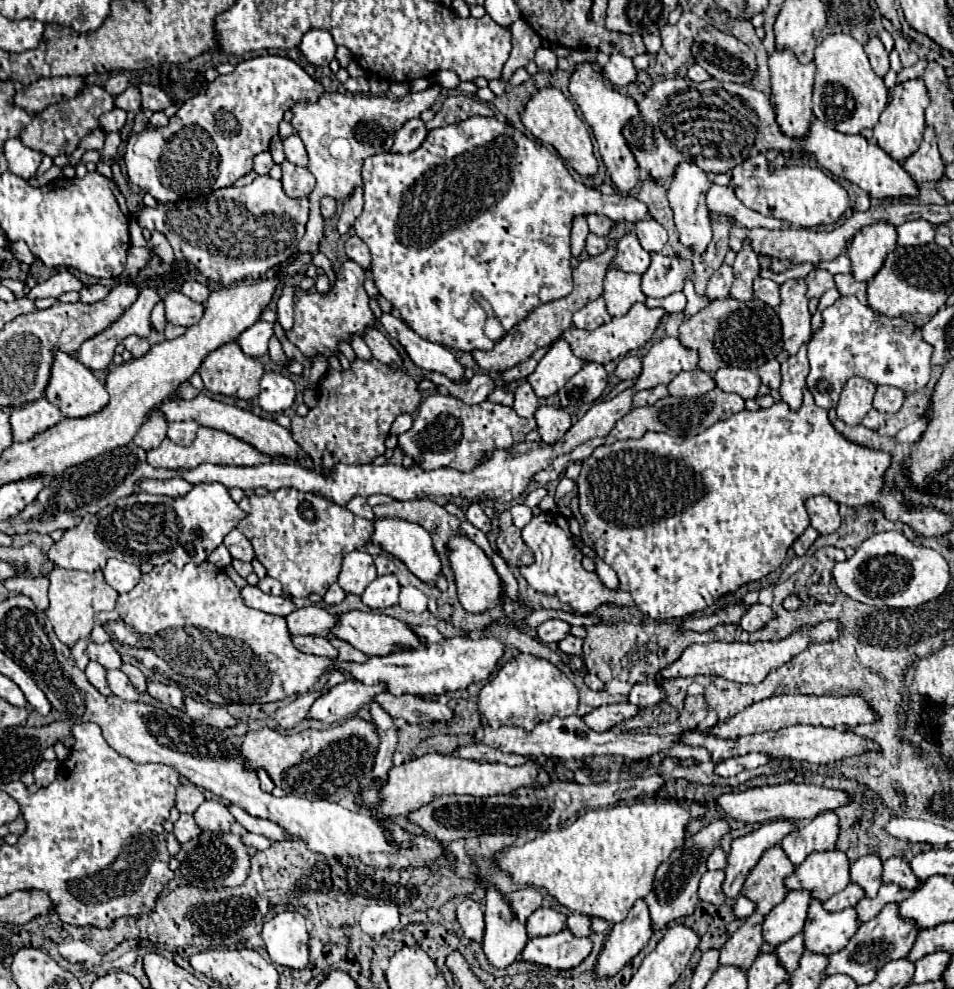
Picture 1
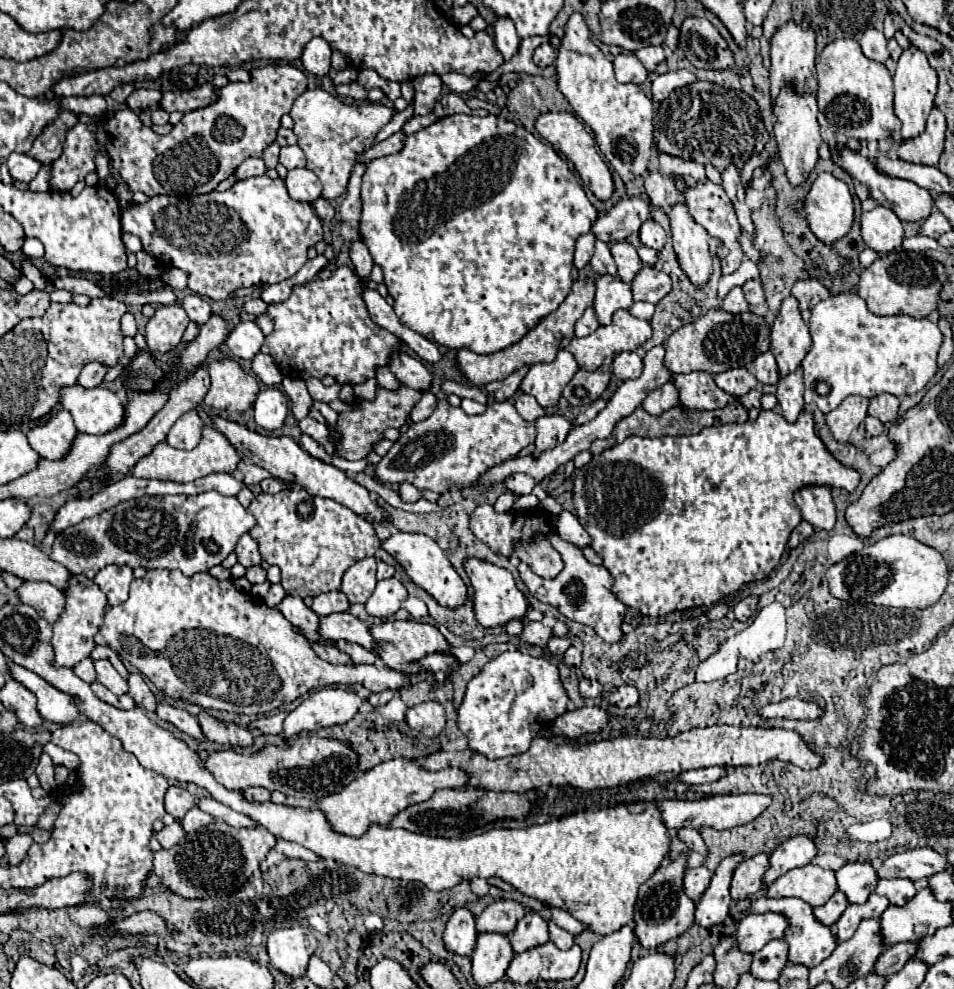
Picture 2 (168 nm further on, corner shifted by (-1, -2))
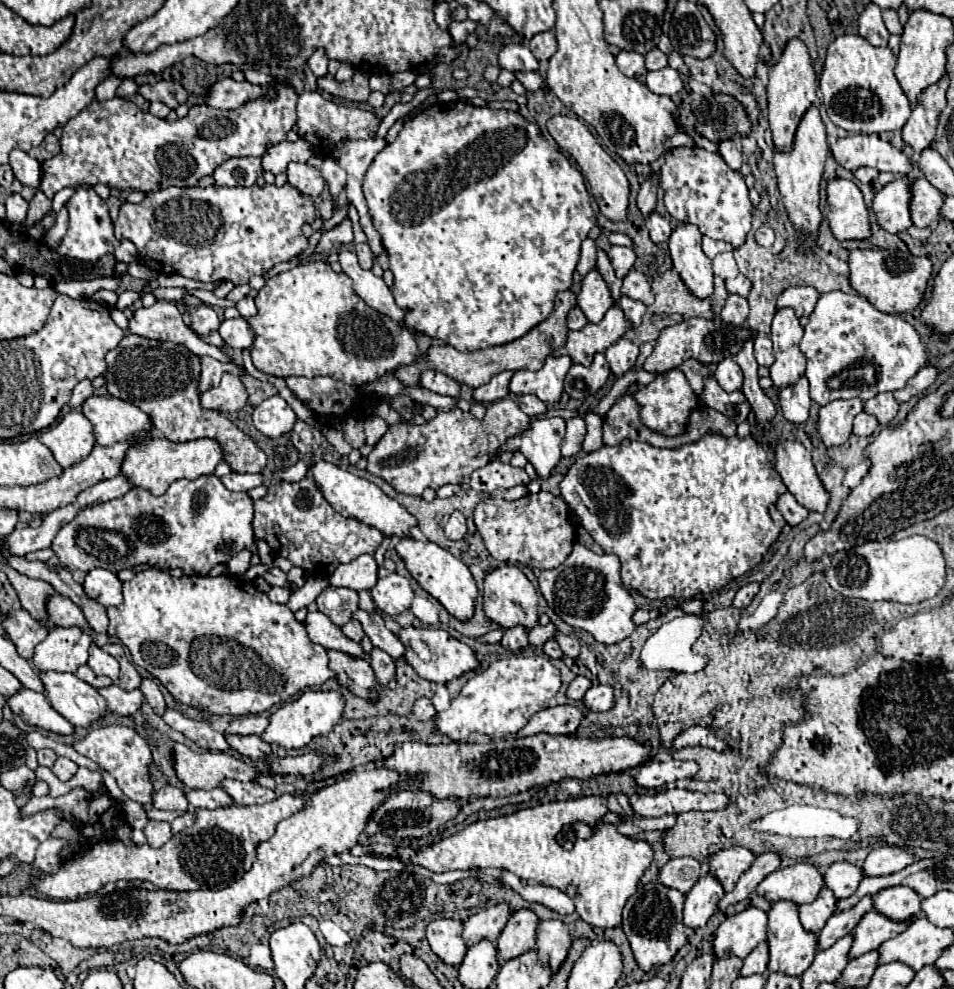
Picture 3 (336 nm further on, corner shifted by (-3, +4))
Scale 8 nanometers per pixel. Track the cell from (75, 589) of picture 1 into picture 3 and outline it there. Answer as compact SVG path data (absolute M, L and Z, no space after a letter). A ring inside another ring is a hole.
M56 627L42 643L36 645L36 653L32 657L34 669L76 673L76 669L86 663L90 645L92 635L80 627Z

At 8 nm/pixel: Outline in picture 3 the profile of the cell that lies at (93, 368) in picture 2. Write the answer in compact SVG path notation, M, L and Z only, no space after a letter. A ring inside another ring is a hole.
M82 379L76 387L74 387L74 391L72 391L72 399L70 399L70 405L72 407L78 407L78 405L82 405L82 401L86 399L86 397L90 397L94 393L94 387L92 387L92 381L90 379Z

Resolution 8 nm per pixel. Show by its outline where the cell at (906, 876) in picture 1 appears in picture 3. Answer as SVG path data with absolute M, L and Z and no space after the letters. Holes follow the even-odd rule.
M888 887L874 895L874 909L894 921L906 921L920 915L920 895L910 887Z

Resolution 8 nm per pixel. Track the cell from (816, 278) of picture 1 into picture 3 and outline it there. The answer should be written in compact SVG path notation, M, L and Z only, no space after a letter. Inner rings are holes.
M794 285L788 287L780 297L778 297L778 309L780 307L792 307L798 317L810 315L814 311L814 305L818 301L820 293L814 291L810 285Z

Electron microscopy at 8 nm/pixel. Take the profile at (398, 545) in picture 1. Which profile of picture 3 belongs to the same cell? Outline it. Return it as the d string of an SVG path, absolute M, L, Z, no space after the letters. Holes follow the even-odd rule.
M402 537L396 545L396 551L402 557L410 575L420 583L420 587L424 591L428 591L434 599L438 599L450 615L454 615L456 619L462 619L462 621L468 621L472 617L478 589L476 589L476 581L474 581L472 573L458 557L454 557L450 551L438 547L432 541L418 541L412 537Z

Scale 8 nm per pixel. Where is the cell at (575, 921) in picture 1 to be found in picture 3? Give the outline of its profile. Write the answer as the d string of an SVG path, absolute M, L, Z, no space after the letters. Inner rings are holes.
M560 919L552 921L540 921L536 929L536 951L540 955L540 961L548 963L552 969L558 969L568 951L570 951L572 937L568 933L568 927Z

